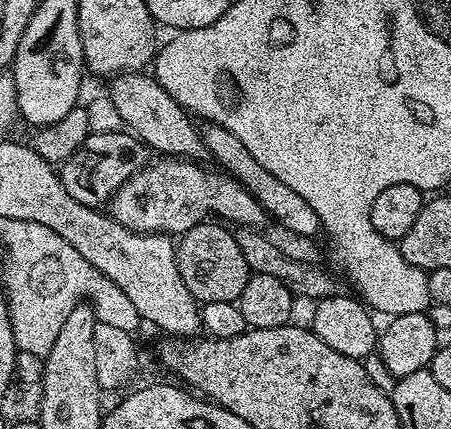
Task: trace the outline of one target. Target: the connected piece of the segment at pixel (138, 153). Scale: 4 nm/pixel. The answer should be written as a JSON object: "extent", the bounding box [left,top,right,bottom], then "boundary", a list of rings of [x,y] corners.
{"extent":[59,131,150,209],"boundary":[[[128,131],[90,133],[81,150],[71,155],[69,161],[64,161],[59,166],[59,176],[67,195],[71,195],[71,199],[79,199],[79,203],[92,209],[101,209],[112,202],[119,187],[123,187],[123,183],[127,183],[131,175],[144,169],[150,161],[150,150]]]}

